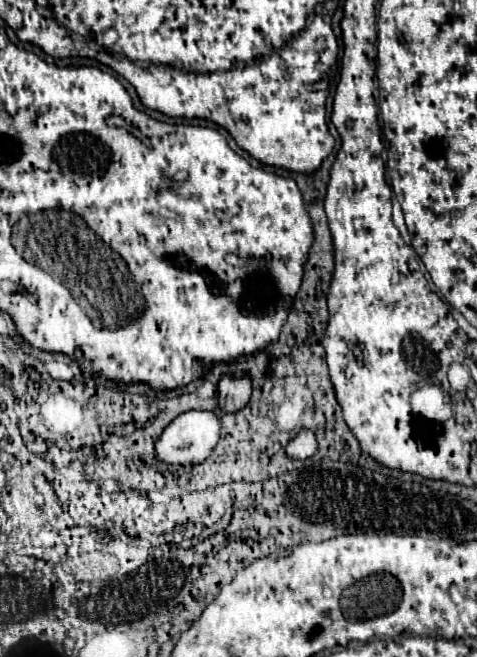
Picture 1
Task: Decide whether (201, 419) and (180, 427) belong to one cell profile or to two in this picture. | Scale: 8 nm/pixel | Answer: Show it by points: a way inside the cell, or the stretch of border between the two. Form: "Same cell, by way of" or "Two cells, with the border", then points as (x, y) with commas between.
Same cell, by way of (190, 422)

